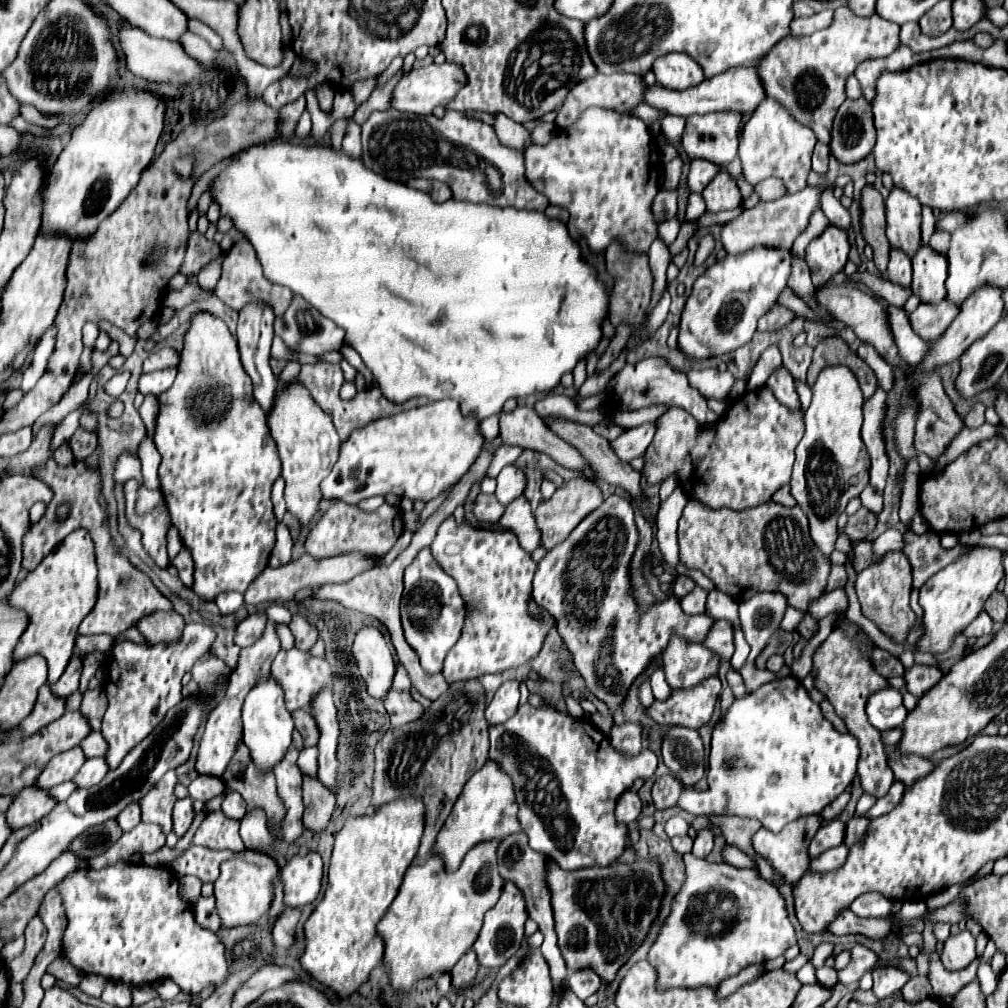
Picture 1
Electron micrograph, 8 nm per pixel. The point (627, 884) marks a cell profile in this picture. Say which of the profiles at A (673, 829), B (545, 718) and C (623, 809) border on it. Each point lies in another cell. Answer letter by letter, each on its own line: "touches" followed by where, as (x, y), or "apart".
A: apart
B: touches (578, 868)
C: apart

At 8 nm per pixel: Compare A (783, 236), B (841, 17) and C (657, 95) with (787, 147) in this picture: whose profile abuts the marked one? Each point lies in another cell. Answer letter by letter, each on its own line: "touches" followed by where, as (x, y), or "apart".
A: touches (797, 190)
B: touches (794, 117)
C: touches (757, 106)

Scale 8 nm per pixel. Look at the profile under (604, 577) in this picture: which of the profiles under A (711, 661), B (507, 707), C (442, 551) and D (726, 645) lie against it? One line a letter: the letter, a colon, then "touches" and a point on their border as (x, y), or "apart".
A: touches (682, 636)
B: apart
C: touches (532, 581)
D: touches (707, 632)

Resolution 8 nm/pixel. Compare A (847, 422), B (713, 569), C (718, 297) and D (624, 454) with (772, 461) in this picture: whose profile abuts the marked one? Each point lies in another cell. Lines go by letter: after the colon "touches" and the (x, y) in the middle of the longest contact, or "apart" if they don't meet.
A: touches (796, 447)
B: touches (727, 506)
C: apart
D: touches (652, 439)

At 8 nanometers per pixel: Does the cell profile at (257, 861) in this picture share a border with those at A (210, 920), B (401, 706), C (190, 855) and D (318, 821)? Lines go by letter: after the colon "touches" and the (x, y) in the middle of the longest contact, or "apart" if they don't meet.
A: touches (216, 911)
B: apart
C: touches (228, 859)
D: apart

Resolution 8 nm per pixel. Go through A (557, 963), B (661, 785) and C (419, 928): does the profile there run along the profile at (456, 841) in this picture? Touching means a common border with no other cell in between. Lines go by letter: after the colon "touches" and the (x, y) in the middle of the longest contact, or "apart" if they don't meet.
A: touches (509, 834)
B: apart
C: touches (464, 855)

